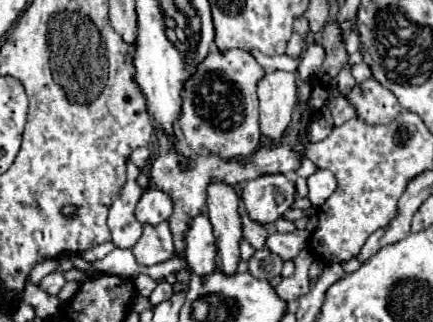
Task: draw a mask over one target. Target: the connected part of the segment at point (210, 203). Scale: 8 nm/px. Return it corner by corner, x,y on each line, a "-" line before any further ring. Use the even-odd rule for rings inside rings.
215,182
207,190
207,212
215,230
215,244
219,246
219,258
215,258
215,270
221,274
237,274
239,242
243,238
241,218
237,212
239,196
223,182

